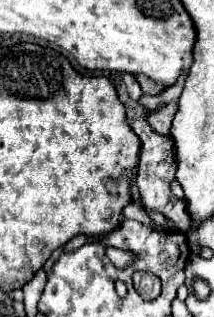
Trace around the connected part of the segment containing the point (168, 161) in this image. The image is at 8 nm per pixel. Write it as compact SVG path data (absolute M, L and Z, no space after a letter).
M137 119L133 121L133 131L135 135L141 139L143 149L141 149L141 157L139 157L139 171L137 171L137 181L139 181L139 195L141 195L141 205L149 211L159 211L161 215L165 215L165 219L173 221L177 225L179 231L187 231L191 227L191 219L187 217L187 207L185 201L177 199L171 189L169 183L175 179L175 151L173 151L173 139L169 135L159 135L151 129L151 125L145 119Z

